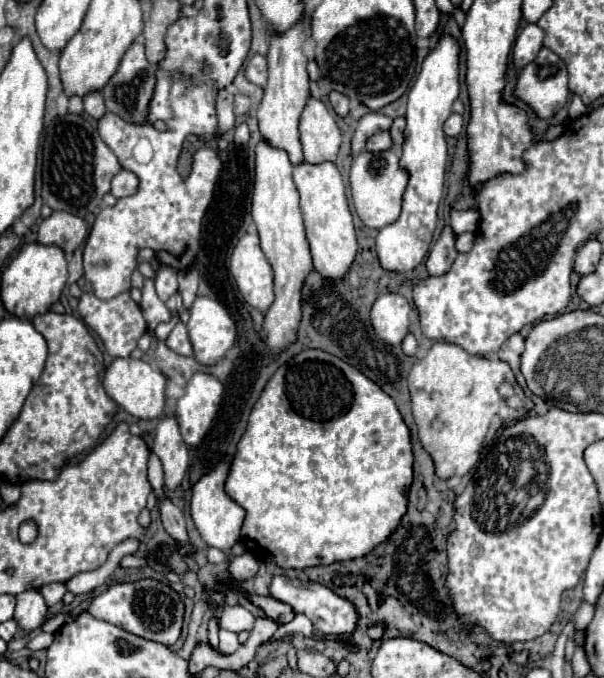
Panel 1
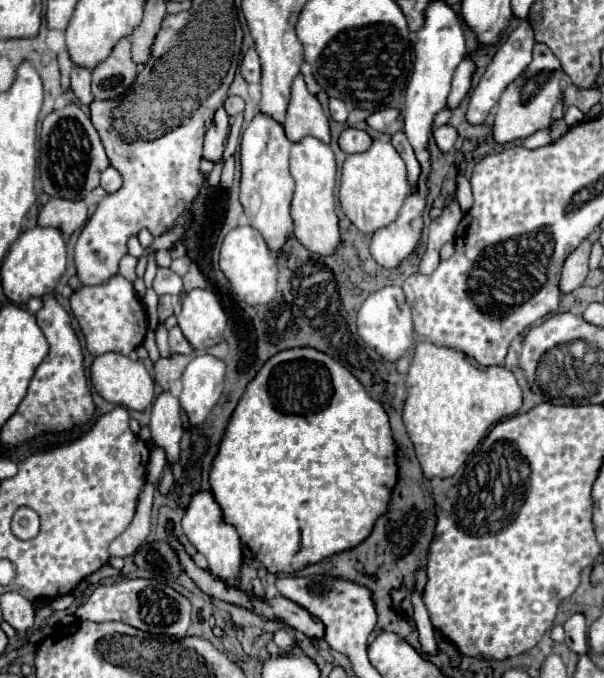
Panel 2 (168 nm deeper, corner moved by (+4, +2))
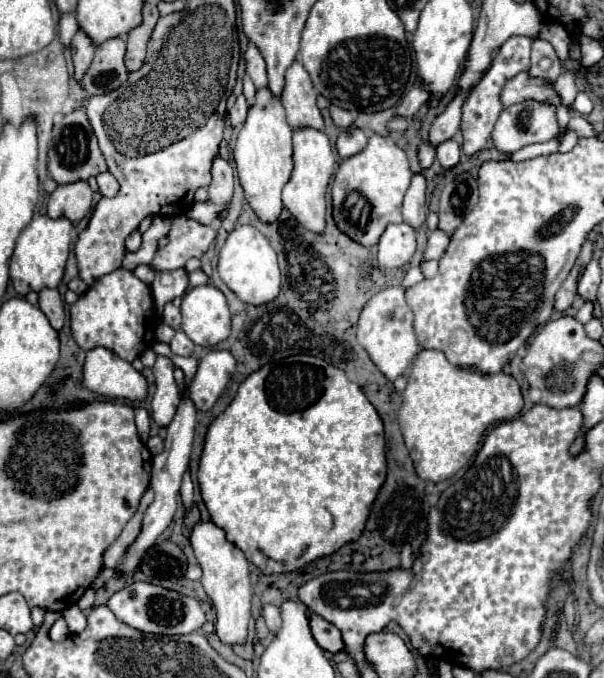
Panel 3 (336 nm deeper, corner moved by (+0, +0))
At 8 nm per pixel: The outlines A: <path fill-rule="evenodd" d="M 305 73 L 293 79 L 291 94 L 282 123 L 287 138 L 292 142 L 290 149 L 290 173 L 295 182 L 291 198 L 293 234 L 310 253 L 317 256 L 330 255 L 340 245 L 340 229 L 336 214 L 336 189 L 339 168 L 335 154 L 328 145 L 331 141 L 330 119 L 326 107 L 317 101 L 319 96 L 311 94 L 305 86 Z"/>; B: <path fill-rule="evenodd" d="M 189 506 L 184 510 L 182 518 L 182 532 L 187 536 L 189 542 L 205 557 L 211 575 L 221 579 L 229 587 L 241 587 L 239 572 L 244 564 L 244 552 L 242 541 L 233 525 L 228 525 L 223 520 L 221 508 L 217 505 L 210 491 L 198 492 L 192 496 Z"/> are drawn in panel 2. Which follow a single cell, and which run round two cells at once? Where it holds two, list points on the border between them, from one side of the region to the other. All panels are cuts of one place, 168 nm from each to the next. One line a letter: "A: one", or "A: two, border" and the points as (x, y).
A: two, border (292, 142), (299, 140), (303, 136), (312, 135), (327, 143)
B: one

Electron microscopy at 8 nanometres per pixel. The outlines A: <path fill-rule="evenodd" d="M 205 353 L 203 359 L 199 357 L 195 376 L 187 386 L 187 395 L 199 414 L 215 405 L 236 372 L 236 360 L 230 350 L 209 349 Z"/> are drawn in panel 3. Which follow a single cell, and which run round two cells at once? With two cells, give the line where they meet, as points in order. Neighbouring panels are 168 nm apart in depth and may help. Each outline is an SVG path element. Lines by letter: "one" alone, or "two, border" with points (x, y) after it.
A: one

